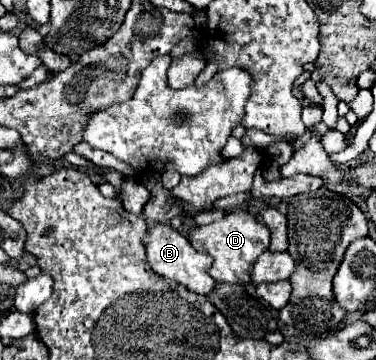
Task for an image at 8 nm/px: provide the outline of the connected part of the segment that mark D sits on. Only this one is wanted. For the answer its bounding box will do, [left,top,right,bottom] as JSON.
[188,208,270,286]

